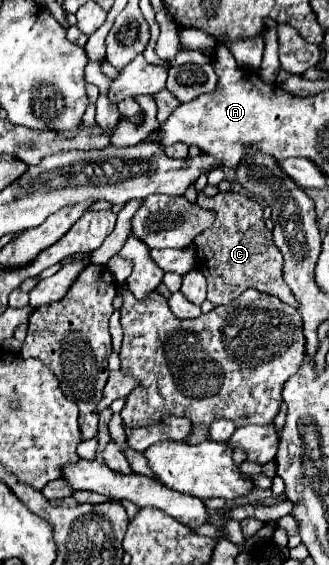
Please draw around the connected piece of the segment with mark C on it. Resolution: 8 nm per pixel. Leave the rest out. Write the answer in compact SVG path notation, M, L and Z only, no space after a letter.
M220 192L214 198L198 198L200 208L216 212L212 228L196 236L198 270L208 280L208 300L214 306L236 300L244 290L254 288L258 292L280 298L290 306L298 306L294 294L282 280L282 254L276 248L270 230L262 220L262 206L246 194Z

